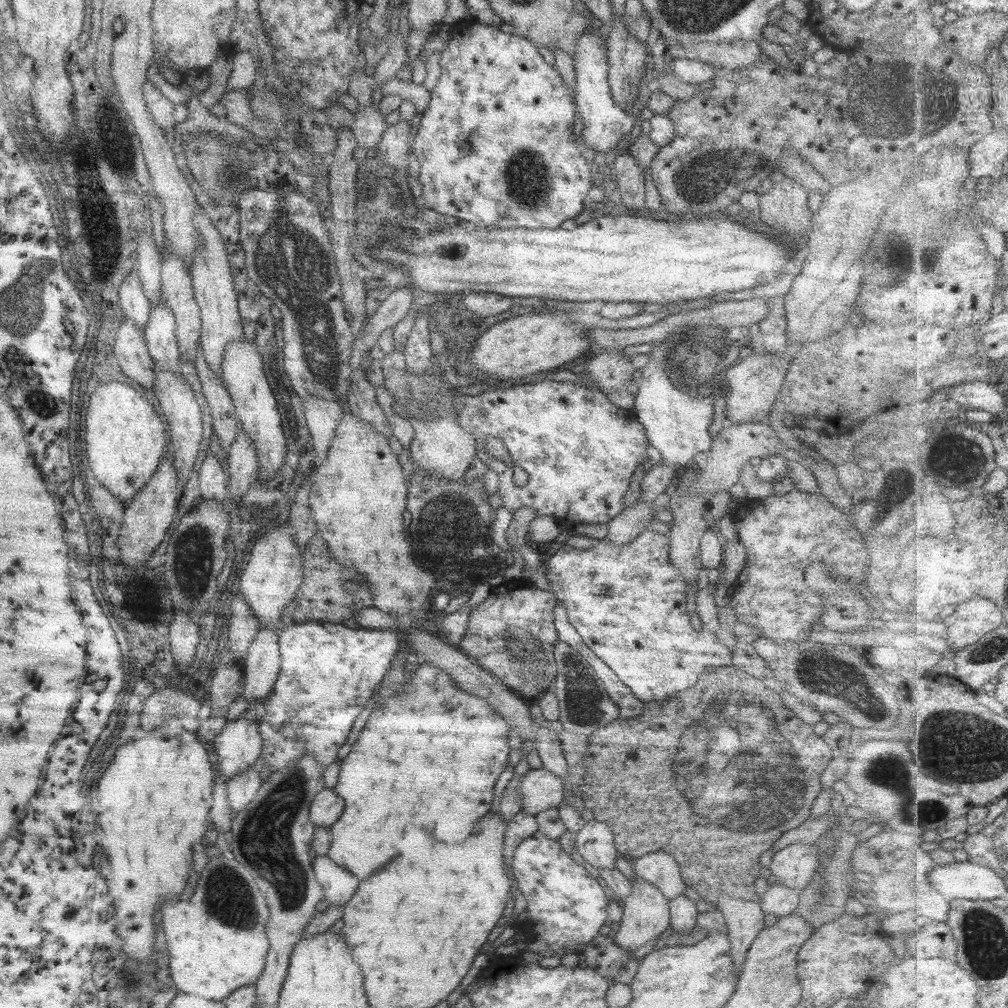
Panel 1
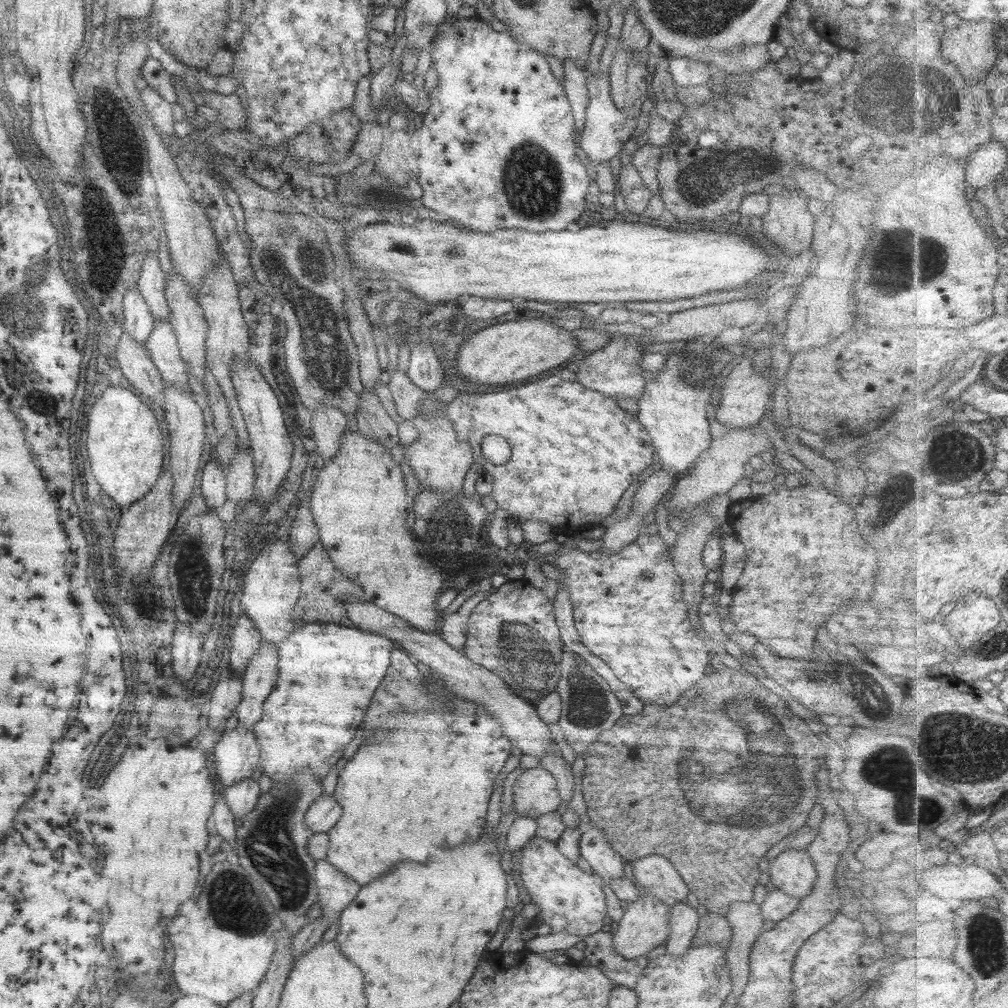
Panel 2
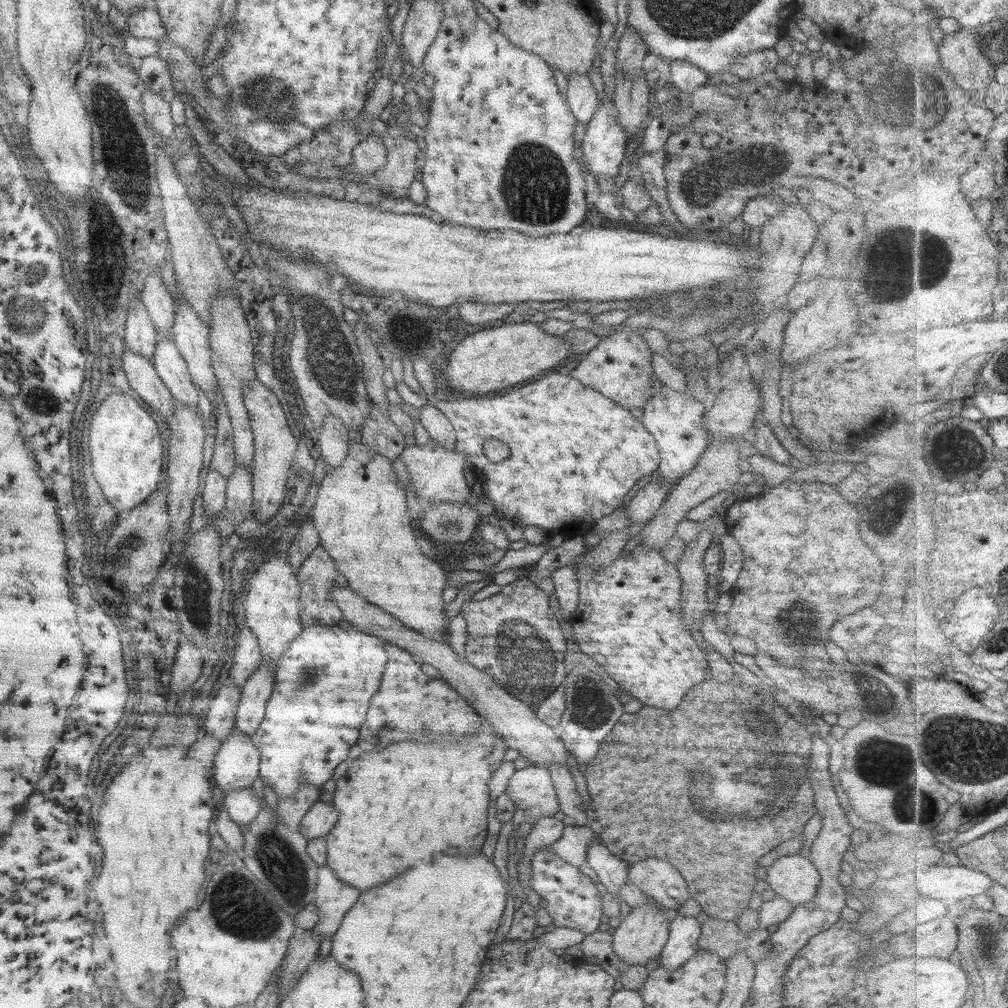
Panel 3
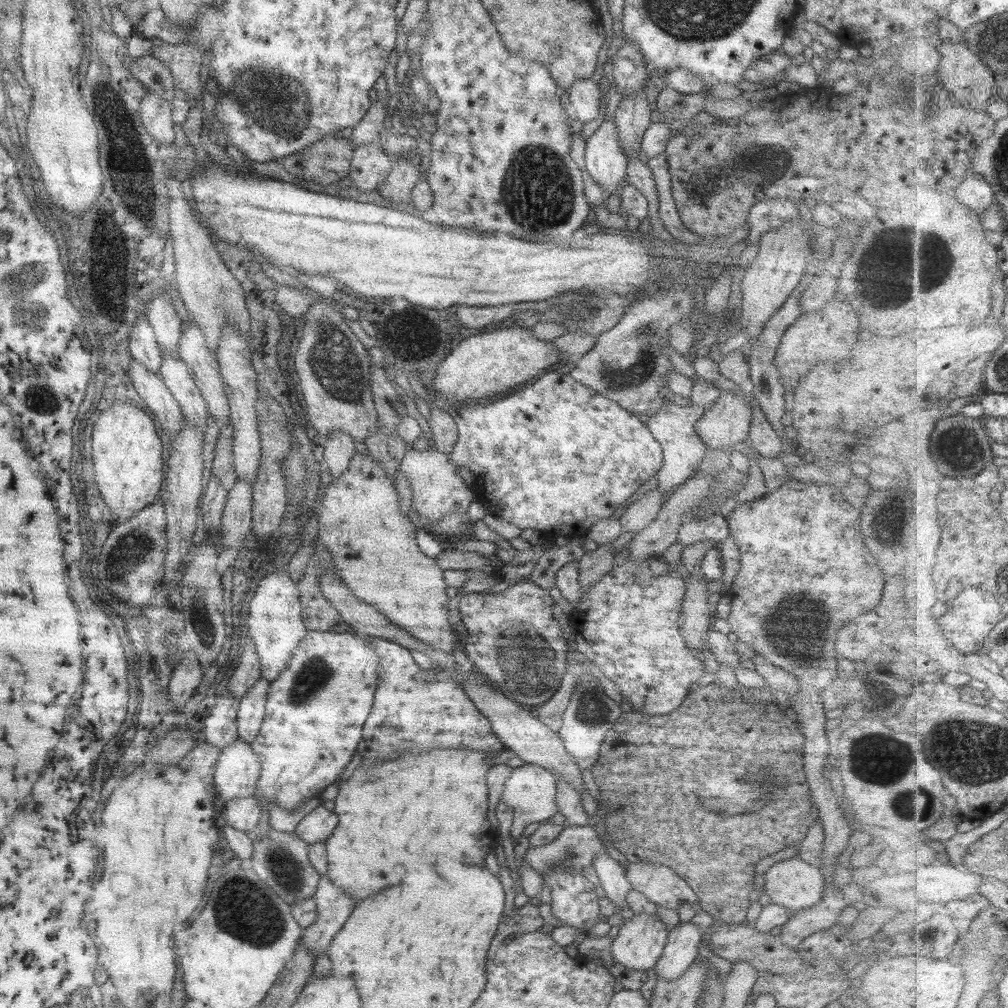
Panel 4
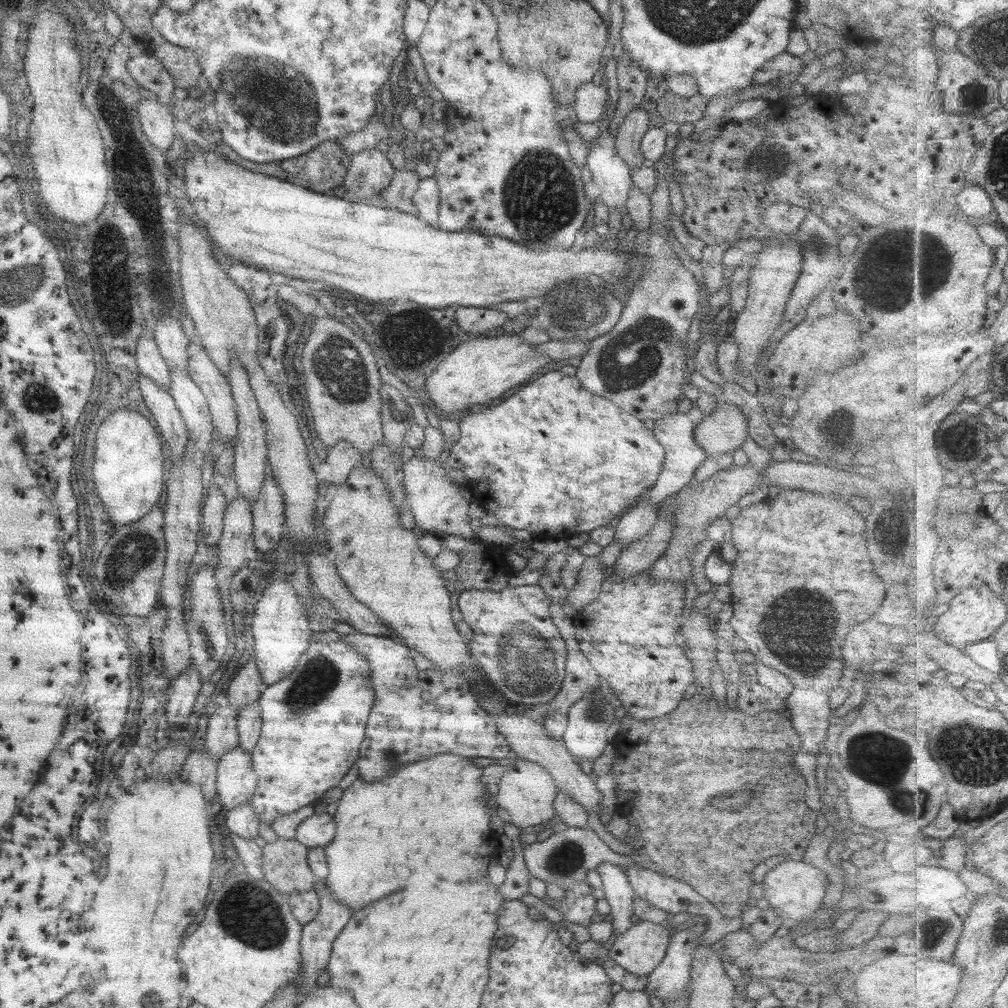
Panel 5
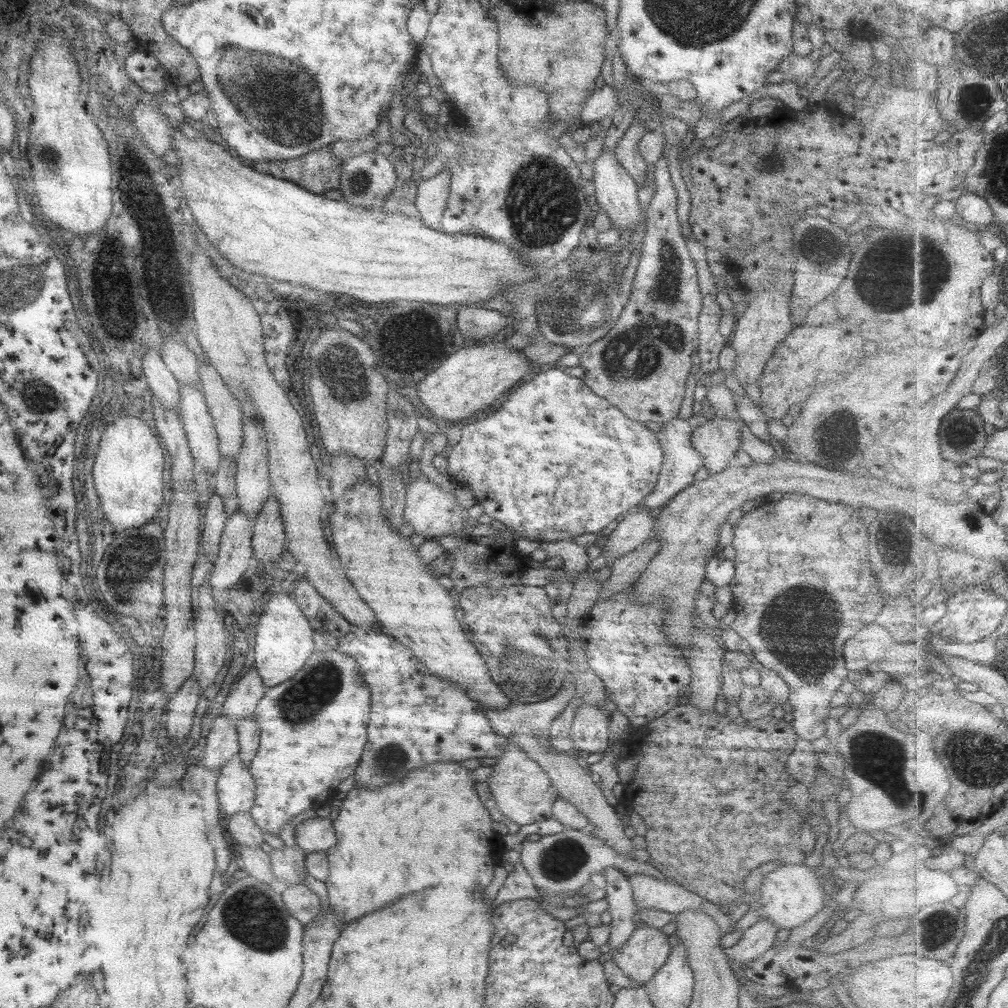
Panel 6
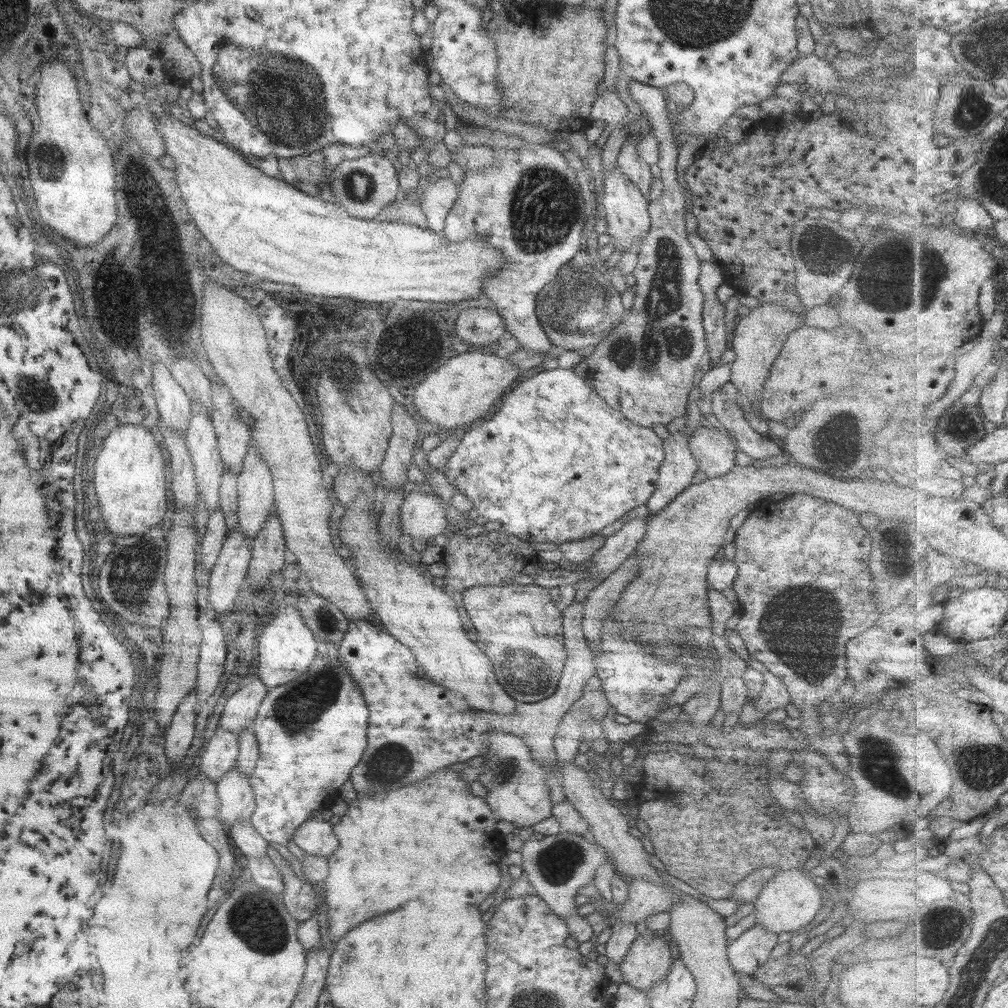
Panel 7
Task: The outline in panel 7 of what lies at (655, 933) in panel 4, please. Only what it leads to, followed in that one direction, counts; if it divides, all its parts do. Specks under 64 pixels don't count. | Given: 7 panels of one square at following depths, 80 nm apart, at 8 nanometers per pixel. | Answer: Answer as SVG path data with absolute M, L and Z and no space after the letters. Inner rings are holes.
M646 930L636 934L618 969L623 983L646 993L664 978L671 963L666 937L653 937L653 933Z

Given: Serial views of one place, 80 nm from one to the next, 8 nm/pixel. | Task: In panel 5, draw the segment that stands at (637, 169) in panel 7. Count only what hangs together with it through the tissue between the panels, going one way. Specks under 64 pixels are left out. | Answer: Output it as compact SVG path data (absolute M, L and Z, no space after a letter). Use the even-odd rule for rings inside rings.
M638 104L624 116L623 122L617 127L614 136L615 152L628 168L640 166L643 162L639 141L649 128L649 123L647 113Z

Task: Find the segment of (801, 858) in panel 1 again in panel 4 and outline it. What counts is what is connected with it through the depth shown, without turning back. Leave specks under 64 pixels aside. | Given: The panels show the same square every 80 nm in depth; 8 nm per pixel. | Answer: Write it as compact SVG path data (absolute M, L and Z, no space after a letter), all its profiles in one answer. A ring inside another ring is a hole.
M797 856L772 864L762 878L762 893L769 898L769 903L787 909L789 916L815 905L824 891L824 878L819 868Z

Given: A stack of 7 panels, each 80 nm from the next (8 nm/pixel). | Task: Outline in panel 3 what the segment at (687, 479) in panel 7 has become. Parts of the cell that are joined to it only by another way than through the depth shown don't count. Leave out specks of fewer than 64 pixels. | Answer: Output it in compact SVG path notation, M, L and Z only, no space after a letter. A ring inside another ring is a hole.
M686 380L686 389L679 392L656 383L652 387L652 397L642 406L643 414L639 418L645 431L653 438L660 456L658 478L671 486L695 466L709 443L702 421L705 408L690 397L689 384L690 381Z

